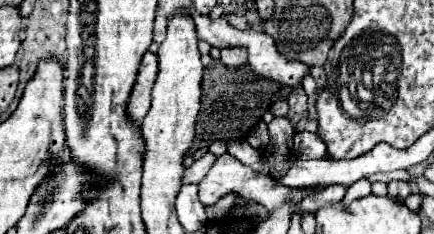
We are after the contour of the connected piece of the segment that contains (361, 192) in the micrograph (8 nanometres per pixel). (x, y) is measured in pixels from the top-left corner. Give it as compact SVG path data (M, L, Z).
M359 180L347 190L347 194L343 198L343 204L349 204L349 202L361 198L361 196L367 196L367 194L371 194L371 182L369 180Z

